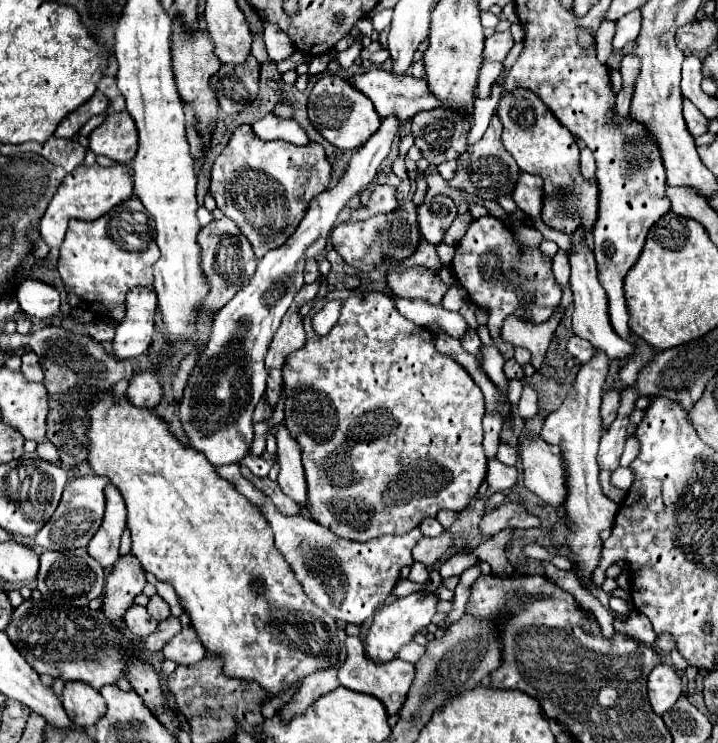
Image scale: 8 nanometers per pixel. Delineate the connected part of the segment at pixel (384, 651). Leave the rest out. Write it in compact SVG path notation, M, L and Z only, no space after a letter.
M415 592L407 598L397 598L389 606L383 606L381 610L375 612L375 618L367 634L367 654L381 660L391 660L393 656L397 656L403 644L413 640L415 632L421 632L431 622L435 612L437 612L437 596L433 592Z

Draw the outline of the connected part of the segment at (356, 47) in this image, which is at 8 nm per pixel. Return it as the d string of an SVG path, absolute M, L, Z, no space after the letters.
M361 36L355 38L355 44L353 44L351 48L347 48L347 50L343 50L343 52L337 54L335 60L337 60L339 68L349 68L349 66L353 66L353 60L361 54L361 44L359 44L359 40L361 40Z

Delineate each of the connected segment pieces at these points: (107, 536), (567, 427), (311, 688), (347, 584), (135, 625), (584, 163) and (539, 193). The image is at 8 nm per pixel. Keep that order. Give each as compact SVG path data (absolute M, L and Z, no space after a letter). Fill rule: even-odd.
M107 486L105 490L105 516L101 530L91 538L87 550L103 568L109 568L119 558L121 534L125 530L125 502L117 488Z
M595 352L595 358L581 366L573 390L567 394L565 402L557 412L551 412L541 428L541 438L549 444L561 446L563 460L567 464L567 498L565 498L565 514L571 518L569 524L569 538L567 546L573 550L577 566L579 566L579 580L583 586L587 586L599 556L601 556L601 538L599 532L605 528L611 528L615 522L615 514L619 506L611 502L603 492L599 484L599 466L597 466L597 448L601 440L601 396L603 396L603 382L607 376L609 360L603 352Z
M335 666L335 668L329 668L329 670L317 670L317 672L309 674L309 678L303 680L303 686L293 696L293 700L281 708L281 716L283 718L293 718L293 714L303 714L309 708L309 704L319 694L325 694L325 692L335 690L339 686L337 670L339 668Z
M243 476L237 478L237 492L243 494L253 506L257 506L261 514L267 518L275 534L275 546L293 568L305 594L317 606L325 608L335 620L341 620L345 624L363 624L365 618L371 616L375 608L385 602L385 598L393 592L401 576L401 568L413 564L411 550L423 538L421 530L415 528L405 536L391 534L379 536L365 544L353 542L335 536L329 528L301 514L297 516L281 514L273 506L273 500L261 490L257 490L253 482L249 482Z
M131 606L127 610L125 624L131 630L131 634L135 634L139 638L147 638L157 628L155 618L151 618L151 614L147 612L147 608L143 608L143 606Z
M587 148L581 150L581 172L585 174L585 178L595 176L595 160L593 160L591 150L587 150Z
M519 172L517 184L513 188L511 198L515 200L517 208L521 208L527 216L539 218L543 208L543 182L537 174Z

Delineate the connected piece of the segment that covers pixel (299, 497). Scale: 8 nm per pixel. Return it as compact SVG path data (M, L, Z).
M281 422L277 426L277 456L279 456L279 486L285 490L287 496L291 496L295 502L305 504L307 500L307 484L305 484L305 472L301 466L301 446L297 440L289 434L287 426Z

